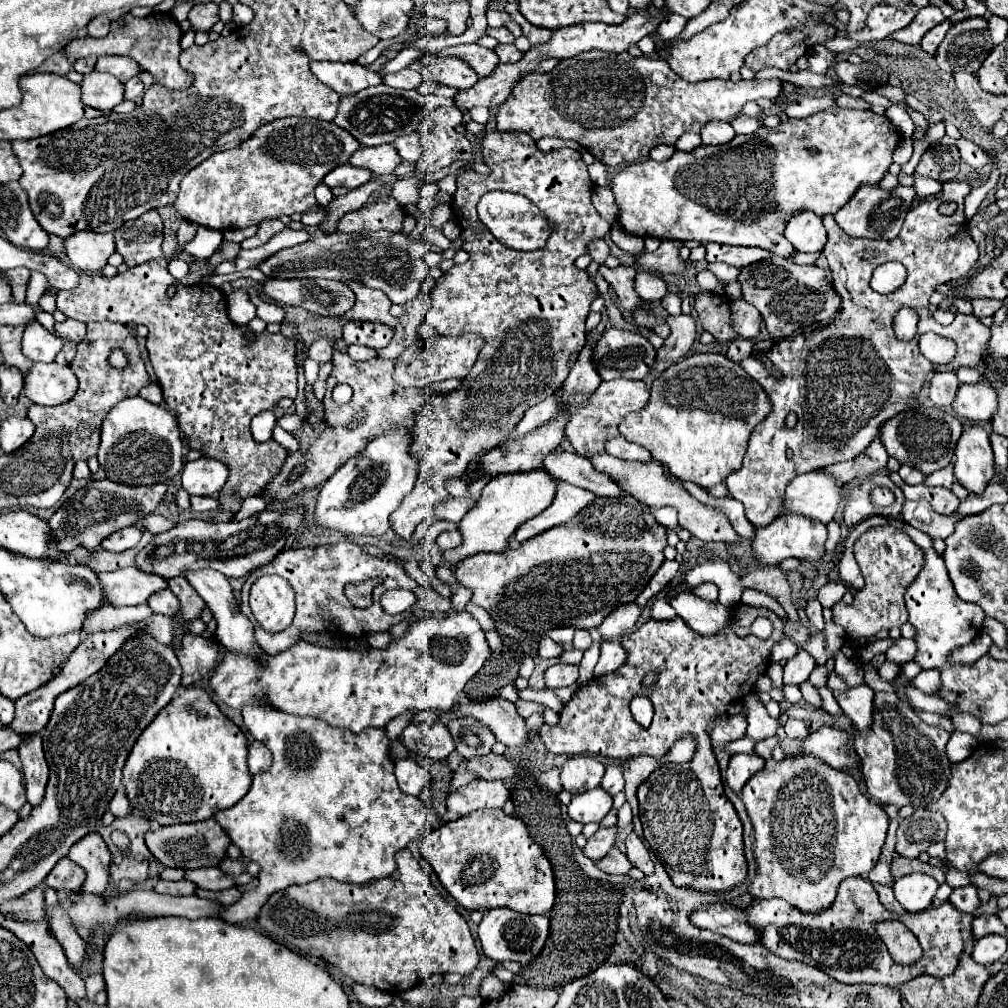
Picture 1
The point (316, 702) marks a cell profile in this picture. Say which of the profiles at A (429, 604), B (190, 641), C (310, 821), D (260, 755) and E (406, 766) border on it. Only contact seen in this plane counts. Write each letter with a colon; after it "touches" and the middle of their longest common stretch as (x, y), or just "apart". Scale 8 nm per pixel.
A: touches (286, 649)
B: touches (219, 660)
C: touches (310, 715)
D: apart
E: apart

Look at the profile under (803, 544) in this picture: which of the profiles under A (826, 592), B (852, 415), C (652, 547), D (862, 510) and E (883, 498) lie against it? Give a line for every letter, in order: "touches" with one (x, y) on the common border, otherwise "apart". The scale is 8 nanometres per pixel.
A: apart
B: touches (770, 522)
C: apart
D: apart
E: apart

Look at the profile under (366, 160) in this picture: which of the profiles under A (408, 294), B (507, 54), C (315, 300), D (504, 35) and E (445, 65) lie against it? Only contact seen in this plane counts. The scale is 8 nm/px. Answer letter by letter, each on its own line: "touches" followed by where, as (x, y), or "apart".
A: apart
B: apart
C: apart
D: apart
E: apart

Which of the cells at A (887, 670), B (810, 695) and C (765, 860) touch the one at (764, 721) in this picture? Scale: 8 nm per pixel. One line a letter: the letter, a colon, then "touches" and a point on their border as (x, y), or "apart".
A: apart
B: apart
C: touches (765, 738)

